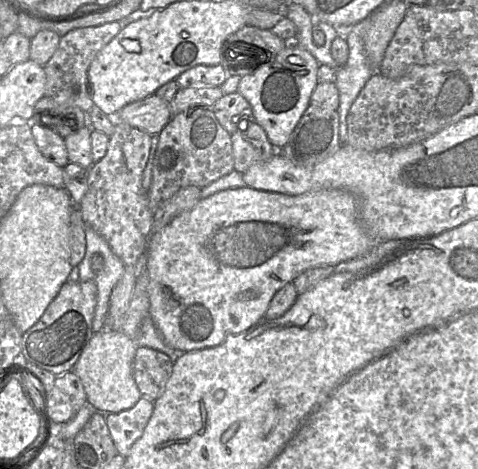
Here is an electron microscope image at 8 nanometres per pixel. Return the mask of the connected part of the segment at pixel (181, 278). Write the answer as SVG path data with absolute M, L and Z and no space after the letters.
M248 186L221 190L201 198L192 209L151 234L146 251L149 315L166 344L175 350L214 347L262 320L277 291L305 270L359 257L375 244L360 226L358 200L348 191L317 189L288 195Z

